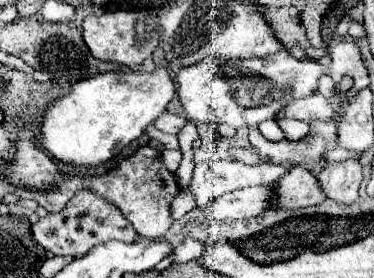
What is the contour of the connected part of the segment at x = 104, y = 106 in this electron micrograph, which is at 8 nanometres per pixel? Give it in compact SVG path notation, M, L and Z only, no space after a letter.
M156 65L154 71L98 73L76 83L68 95L48 105L38 141L58 161L96 167L138 139L146 125L166 111L174 93L172 77L162 65Z

